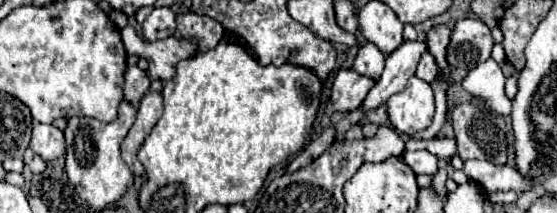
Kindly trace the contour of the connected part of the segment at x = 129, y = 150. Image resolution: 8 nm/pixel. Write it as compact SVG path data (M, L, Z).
M147 93L141 99L139 111L137 111L137 119L133 123L133 127L129 129L125 141L121 143L121 157L127 163L127 167L135 173L135 175L143 175L143 167L137 159L137 151L143 145L145 137L151 133L151 129L155 127L155 123L159 121L163 111L163 99L159 93Z

